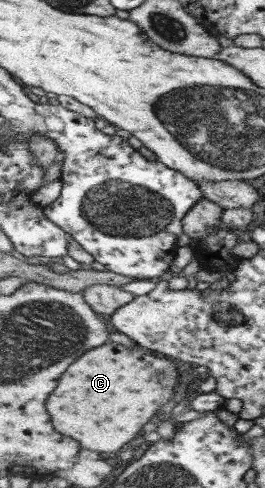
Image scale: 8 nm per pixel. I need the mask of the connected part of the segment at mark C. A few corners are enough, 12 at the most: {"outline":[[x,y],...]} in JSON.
{"outline":[[108,341],[59,381],[59,433],[113,453],[191,369]]}

